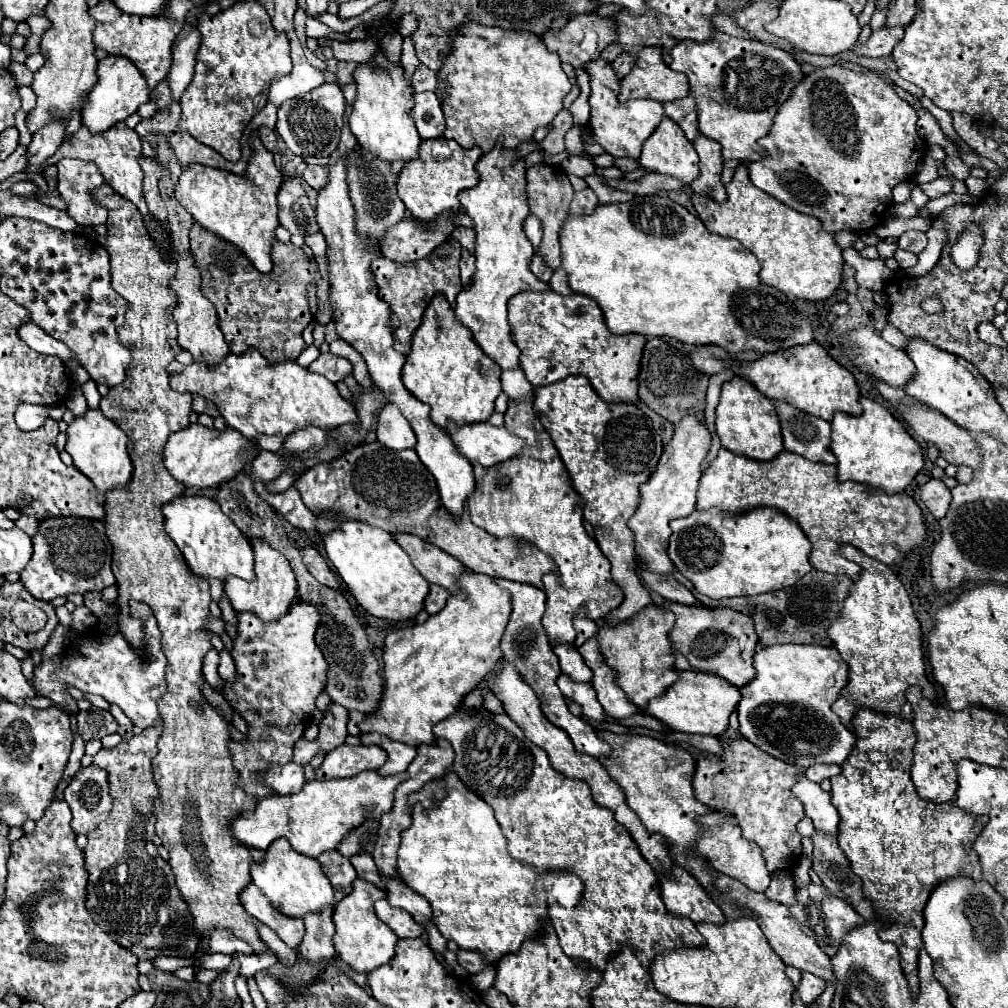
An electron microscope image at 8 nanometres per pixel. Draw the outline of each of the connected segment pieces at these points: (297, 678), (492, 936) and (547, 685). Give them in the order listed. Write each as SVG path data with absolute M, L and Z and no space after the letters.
M295 603L283 621L275 625L259 625L251 615L237 615L239 637L233 641L231 657L237 665L239 679L227 683L227 699L231 707L249 723L247 741L231 743L235 767L243 773L243 785L255 799L273 795L265 785L259 785L255 773L269 763L287 763L293 757L293 745L311 723L315 699L323 691L327 661L315 645L315 625L319 615L311 605Z
M447 771L445 777L445 797L437 801L435 807L425 809L423 805L413 807L413 823L401 833L401 847L397 853L397 871L405 885L415 889L421 897L431 903L433 923L445 939L453 939L461 949L473 949L485 955L489 967L471 977L471 983L477 991L487 991L495 980L495 963L501 955L513 953L521 947L521 941L539 933L541 919L547 919L547 891L555 899L573 907L579 903L583 893L583 881L571 871L553 869L537 871L531 865L525 865L513 859L507 851L507 839L501 833L501 827L493 815L493 809L471 793L453 771Z
M493 579L493 581L511 595L511 605L513 605L507 629L503 633L503 639L501 639L503 657L507 661L511 661L519 669L521 677L525 677L525 681L535 689L535 693L539 695L541 711L545 713L545 717L549 721L553 721L553 725L557 725L565 733L569 733L569 737L575 745L575 751L587 753L593 757L609 757L611 745L605 743L597 735L597 729L593 725L589 725L585 719L573 715L567 709L565 697L559 693L559 687L555 683L557 677L561 675L561 669L559 669L557 655L553 653L551 645L547 645L547 635L543 633L543 625L541 625L541 617L545 613L545 593L541 589L529 585L529 583L517 583L517 581L507 581L507 579Z

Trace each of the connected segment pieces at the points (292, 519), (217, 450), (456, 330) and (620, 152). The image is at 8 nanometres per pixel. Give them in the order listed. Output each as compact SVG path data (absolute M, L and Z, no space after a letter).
M255 481L255 491L261 495L261 499L265 499L277 513L281 513L293 527L297 529L303 529L307 533L317 533L317 515L311 513L301 497L299 497L299 491L295 487L287 489L285 493L281 495L271 495L265 491L265 483L259 483Z
M199 423L189 425L187 429L173 433L165 445L165 467L167 471L181 481L185 487L213 487L221 485L225 481L231 481L237 473L243 471L245 463L253 461L259 455L261 447L253 441L247 439L243 433L239 433L233 427L225 429L209 429Z
M443 297L431 299L419 329L415 331L411 353L403 367L403 385L431 407L431 421L445 429L455 423L463 427L477 421L489 421L495 411L495 399L501 393L501 369L471 341L471 331L463 329L453 309Z
M597 59L593 63L585 65L585 71L591 77L591 119L589 125L593 129L595 141L613 157L633 157L639 159L641 145L651 133L657 129L657 125L665 117L663 103L659 101L649 101L649 99L635 99L635 101L617 101L617 89L619 89L619 79L613 73L611 65L607 65L603 59Z

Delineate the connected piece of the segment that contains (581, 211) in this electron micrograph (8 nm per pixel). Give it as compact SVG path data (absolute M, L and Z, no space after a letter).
M591 187L576 192L571 202L569 214L590 215L597 205L597 195Z

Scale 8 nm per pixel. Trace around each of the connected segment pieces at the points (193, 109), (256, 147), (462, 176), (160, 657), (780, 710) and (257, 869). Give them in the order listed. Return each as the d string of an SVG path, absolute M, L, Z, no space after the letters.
M241 1L227 11L219 11L217 15L199 15L197 29L201 31L201 49L197 51L197 65L191 85L181 95L181 121L179 129L189 131L199 143L215 149L227 161L239 161L241 157L241 135L247 123L265 107L267 103L267 85L277 75L291 73L291 57L289 57L289 39L285 35L275 33L271 25L271 17L265 7L257 1Z
M253 133L249 143L253 149L253 157L249 159L249 167L243 177L205 165L189 165L179 177L175 197L193 215L195 223L239 247L239 251L247 255L255 269L259 269L261 273L269 273L273 269L273 231L279 227L277 193L283 183L283 175L277 171L273 155L263 147L259 133Z
M443 137L439 139L427 139L421 143L419 159L407 163L397 179L397 193L409 213L419 221L433 221L443 211L457 211L459 201L457 193L461 189L471 189L477 185L477 173L475 163L481 159L481 149L463 149L455 141L447 141Z
M85 593L83 595L84 605L98 618L107 613L113 619L115 625L114 633L99 633L81 639L77 645L77 651L71 655L57 655L53 659L45 659L37 669L35 669L35 691L37 695L49 697L51 701L59 705L67 705L71 711L77 711L75 701L65 701L65 685L73 685L85 693L95 693L107 699L109 703L117 703L123 713L133 721L133 725L145 729L151 725L159 725L161 715L157 709L157 699L165 695L167 691L167 679L165 679L165 669L167 669L167 659L161 651L161 639L159 639L159 627L155 617L151 615L149 607L137 601L131 601L131 615L135 617L145 617L145 635L147 635L147 647L145 653L149 657L149 665L143 667L139 655L131 651L131 645L127 645L125 637L118 629L117 615L119 609L116 603L108 604L99 593Z
M775 645L765 647L755 653L755 669L757 675L747 685L743 685L741 701L739 701L739 727L749 741L763 747L765 753L773 757L781 757L783 761L807 769L817 763L835 763L841 765L853 745L855 733L847 729L841 719L831 711L833 701L839 697L841 689L847 683L847 663L839 657L835 647L821 647L821 645Z
M283 837L269 845L269 849L265 851L265 859L259 865L251 867L251 877L261 893L271 901L271 905L287 917L303 919L307 913L319 913L323 911L323 907L335 905L333 887L323 875L319 861L297 853Z

